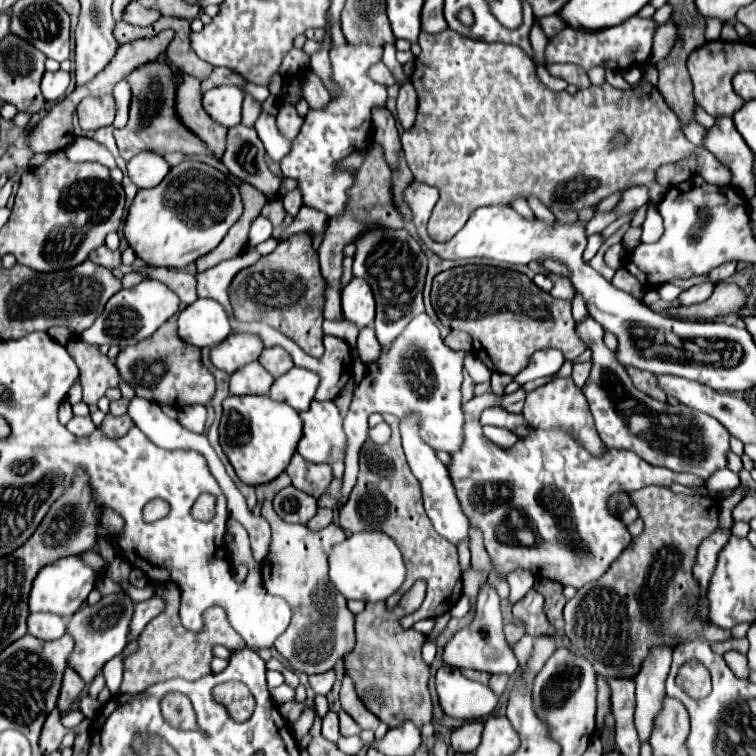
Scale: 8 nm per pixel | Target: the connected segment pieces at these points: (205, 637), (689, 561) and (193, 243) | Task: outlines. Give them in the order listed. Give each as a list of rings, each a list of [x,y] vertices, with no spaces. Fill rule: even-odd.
[[[161,584],[159,596],[165,600],[165,610],[153,618],[151,624],[139,634],[137,650],[125,660],[125,674],[119,688],[119,694],[138,694],[149,688],[155,682],[163,682],[169,678],[183,678],[183,680],[197,680],[211,674],[211,660],[213,660],[213,646],[221,644],[229,650],[245,648],[243,638],[231,628],[225,610],[219,606],[207,608],[203,614],[205,626],[201,632],[187,632],[179,620],[179,604],[177,604],[177,586],[175,584]]]
[[[647,486],[631,492],[629,498],[645,522],[643,534],[633,538],[631,544],[623,550],[623,556],[619,556],[619,560],[615,560],[615,564],[611,564],[611,568],[601,578],[579,588],[563,608],[563,632],[571,640],[573,650],[585,656],[597,674],[607,678],[635,676],[651,646],[669,644],[671,640],[691,640],[697,636],[705,640],[729,640],[719,626],[701,624],[693,618],[699,584],[693,578],[691,568],[695,564],[699,544],[719,526],[719,502],[709,496],[675,494],[665,486]]]
[[[185,160],[171,168],[159,186],[137,192],[123,234],[129,248],[145,264],[179,270],[211,252],[241,214],[241,194],[229,174],[197,160]]]

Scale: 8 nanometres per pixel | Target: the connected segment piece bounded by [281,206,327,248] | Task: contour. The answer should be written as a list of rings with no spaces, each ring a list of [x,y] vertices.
[[[303,206],[303,208],[299,210],[299,214],[295,216],[293,224],[289,226],[289,230],[287,230],[281,238],[287,238],[287,236],[291,236],[291,234],[295,234],[295,232],[315,230],[317,234],[313,236],[313,240],[315,240],[315,248],[319,248],[319,244],[321,244],[321,240],[323,240],[325,224],[327,224],[327,216],[323,216],[323,212],[315,212],[313,208]]]

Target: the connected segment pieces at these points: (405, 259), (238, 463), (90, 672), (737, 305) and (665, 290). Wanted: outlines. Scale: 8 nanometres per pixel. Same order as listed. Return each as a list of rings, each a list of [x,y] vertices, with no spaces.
[[[375,228],[359,236],[355,244],[357,254],[353,258],[353,276],[359,276],[369,282],[377,302],[377,316],[375,316],[377,340],[383,346],[389,346],[417,314],[425,312],[423,284],[427,274],[427,256],[421,250],[419,242],[407,234],[407,230],[395,232]]]
[[[229,396],[223,402],[219,444],[239,480],[249,486],[259,486],[275,480],[287,468],[301,440],[301,426],[299,414],[289,404],[275,402],[269,396]]]
[[[127,594],[103,596],[95,606],[83,606],[67,622],[67,634],[75,640],[75,648],[69,658],[69,668],[73,668],[87,684],[101,672],[103,664],[123,652],[127,644],[127,630],[133,616],[135,602]]]
[[[719,282],[709,300],[695,306],[677,306],[665,310],[665,314],[673,318],[689,318],[689,320],[713,320],[718,316],[728,315],[742,309],[742,301],[746,295],[737,284]]]
[[[663,284],[663,286],[659,286],[659,296],[663,298],[663,300],[667,300],[667,302],[673,302],[677,296],[681,294],[681,288],[677,288],[677,286],[673,286],[673,284]]]

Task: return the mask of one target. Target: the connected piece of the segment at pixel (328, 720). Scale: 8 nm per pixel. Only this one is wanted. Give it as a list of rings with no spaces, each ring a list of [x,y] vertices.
[[[327,712],[323,716],[323,736],[331,742],[337,742],[341,738],[339,734],[339,720],[337,720],[337,714],[335,712]]]

